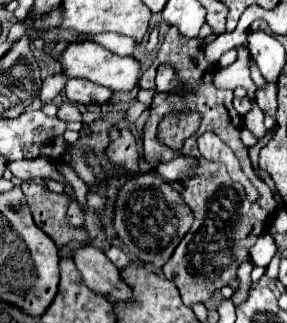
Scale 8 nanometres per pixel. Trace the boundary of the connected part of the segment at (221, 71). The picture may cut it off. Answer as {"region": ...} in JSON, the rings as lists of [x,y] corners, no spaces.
{"region":[[[238,48],[238,60],[228,68],[218,68],[218,72],[214,74],[214,80],[232,80],[236,86],[248,88],[248,96],[254,98],[256,84],[250,78],[248,60],[250,60],[250,52],[246,48]]]}

